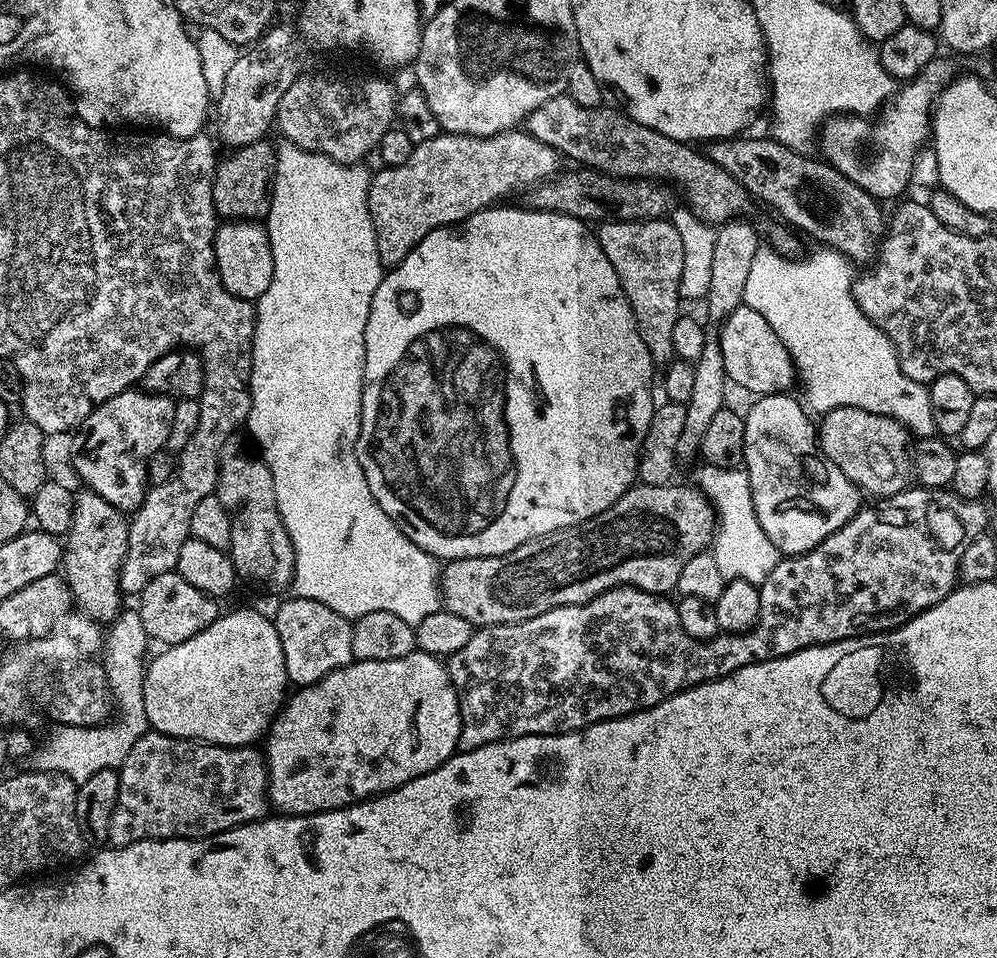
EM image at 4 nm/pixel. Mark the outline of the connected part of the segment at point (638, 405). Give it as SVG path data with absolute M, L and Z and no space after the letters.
M508 206L483 208L481 212L467 216L462 222L426 234L426 238L422 238L422 242L418 242L418 246L414 246L414 250L410 250L410 254L406 254L406 258L402 258L400 264L385 271L378 290L374 290L374 298L370 302L370 314L366 318L364 389L362 390L360 437L356 443L356 457L366 474L366 486L370 486L370 494L374 494L380 509L394 522L394 526L398 526L398 530L402 530L402 534L406 534L406 538L410 538L410 542L414 542L440 562L510 554L510 550L518 550L518 546L522 546L522 542L530 542L542 534L550 534L563 528L573 528L575 524L583 524L585 520L592 520L610 506L614 506L614 502L618 502L618 498L622 498L622 494L637 483L638 455L644 445L646 434L650 430L654 411L654 403L652 404L654 365L650 358L650 350L646 350L646 342L642 342L642 338L638 334L636 319L630 310L630 302L622 290L622 282L618 282L618 274L614 270L614 266L610 266L610 258L606 258L597 233L588 232L589 225L585 221L566 214L535 212L523 206L504 207Z

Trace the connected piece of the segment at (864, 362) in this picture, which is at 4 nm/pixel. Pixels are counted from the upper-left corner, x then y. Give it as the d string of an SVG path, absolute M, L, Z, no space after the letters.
M760 246L754 254L750 274L747 275L743 301L758 310L758 314L762 314L766 322L770 322L774 334L782 338L782 346L786 346L786 350L792 355L792 361L796 363L798 384L799 387L804 387L803 399L807 407L813 413L823 414L845 404L894 418L913 437L937 435L927 387L902 374L890 338L885 332L878 330L878 326L874 326L874 322L866 318L866 314L862 314L852 293L854 271L852 272L853 265L848 257L827 246L819 250L821 252L816 252L805 260L796 260L792 256L781 255L771 246Z

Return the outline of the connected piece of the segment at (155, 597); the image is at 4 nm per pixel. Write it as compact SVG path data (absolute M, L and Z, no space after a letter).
M176 571L158 574L138 594L138 611L140 627L143 635L157 640L160 646L171 646L178 642L186 642L186 638L194 638L206 626L210 626L221 615L217 597L202 594L202 590L194 590L186 578L182 578Z

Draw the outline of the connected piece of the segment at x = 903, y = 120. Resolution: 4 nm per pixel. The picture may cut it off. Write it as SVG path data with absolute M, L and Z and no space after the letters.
M937 58L907 81L874 118L832 118L823 125L818 145L823 159L833 164L850 182L862 186L877 201L892 200L908 184L916 151L927 145L932 131L932 110L941 90L957 75L952 60Z

